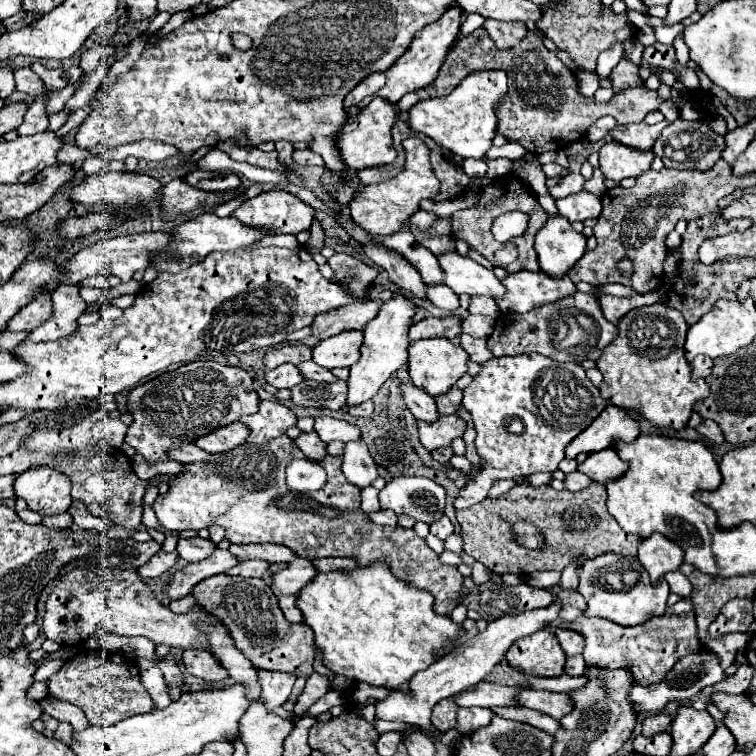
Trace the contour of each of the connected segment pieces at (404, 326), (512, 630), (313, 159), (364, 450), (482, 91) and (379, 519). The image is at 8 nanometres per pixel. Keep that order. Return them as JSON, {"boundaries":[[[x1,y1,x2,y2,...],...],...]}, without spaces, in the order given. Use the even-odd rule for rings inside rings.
{"boundaries":[[[400,294,394,300,384,302,378,316,364,328,364,344,360,348,360,360,350,366,348,378,348,406,372,400,378,388,408,360,408,328,412,324,412,302]],[[554,598,554,602,548,608,538,608,538,610,532,610,532,612,522,612,522,614,516,614,516,616,504,616,504,618,492,620,484,632,478,632,474,638,456,646,452,652,448,652,448,656,434,662,432,668,428,668,424,672,418,672,410,680,410,694,392,690,386,700,376,702,376,718,416,724,416,726,422,728,424,734,432,737,434,726,430,722,430,712,432,712,434,704,438,704,442,698,448,698,452,694,458,694,458,692,466,690,468,686,474,686,474,684,482,682,494,670,494,666,504,660,508,648,516,640,544,630,552,620,558,618,558,612,560,612,560,598]],[[310,148,294,150,292,158,294,158,294,162,296,162,296,164,300,164,300,166,324,166,322,156,318,156,316,152,312,152]],[[362,440,346,444,342,472,346,480,358,488,366,488,378,478,376,464,368,452,368,446]],[[504,70,474,72,466,76,448,96,428,98,412,106,408,120,412,130,430,136,450,152,462,158,486,160,486,152,490,150,498,128,496,106,504,100,504,92,508,92]],[[380,510,380,512,372,514,370,520,376,522,376,524,382,524,382,526,396,526,398,524,398,518,392,510]]]}

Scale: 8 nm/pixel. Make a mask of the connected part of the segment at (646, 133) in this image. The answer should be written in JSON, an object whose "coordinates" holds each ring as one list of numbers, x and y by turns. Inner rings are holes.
{"coordinates":[[644,122,640,124,626,124,626,126,616,126,610,136,612,140,638,148,638,150,652,150,652,144,656,142,656,136,668,126,668,122,660,122,654,126,646,126]]}

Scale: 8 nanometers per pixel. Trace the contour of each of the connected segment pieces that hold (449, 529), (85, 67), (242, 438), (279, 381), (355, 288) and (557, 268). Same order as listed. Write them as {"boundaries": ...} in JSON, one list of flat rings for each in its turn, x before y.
{"boundaries":[[[442,516,440,520,430,524,430,534,434,534,440,540,446,540,452,532,454,532,454,526,452,526,452,522,446,516]],[[96,44,94,48,83,52,79,63,83,74,86,75,94,72,96,66,98,66,106,56,110,56,110,54,114,54,114,52,116,52,116,50,114,50,114,46,110,46,110,44]],[[242,422,218,428,216,432,202,436,196,440,196,446,210,452,210,454,220,454,220,452,230,452,232,448,238,448,240,444,246,444,248,440,248,426]],[[284,364,284,366,278,366,274,370,268,370,264,380,268,384,272,384,274,388,292,388,296,384,300,384,304,380,302,372,298,370,298,366,294,364]],[[334,254,328,264,336,274,334,282,346,286,356,296,362,296,370,288,370,282,376,278,376,270,348,254]],[[548,216,546,226,536,234,540,270,552,278,564,278,568,270,584,256,586,238,572,228,564,216]]]}

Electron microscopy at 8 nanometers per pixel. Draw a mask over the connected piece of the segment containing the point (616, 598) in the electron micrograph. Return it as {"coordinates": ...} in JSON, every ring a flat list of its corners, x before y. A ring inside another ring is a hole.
{"coordinates":[[602,554,594,560,588,560,580,568,578,592,588,602,584,616,606,618,620,626,638,626,638,624,644,624,646,620,650,620,652,616,664,616,670,588,668,588,666,580,662,580,658,586,652,586,648,572,636,558,628,560,628,558,616,556,616,554]]}

